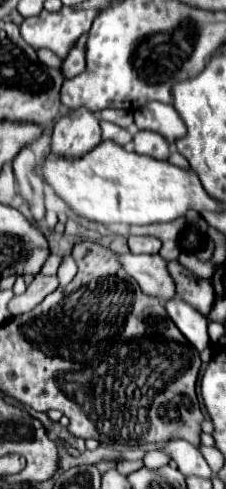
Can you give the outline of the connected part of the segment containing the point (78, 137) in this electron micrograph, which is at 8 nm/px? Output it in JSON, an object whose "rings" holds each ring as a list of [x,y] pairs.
{"rings":[[[74,108],[66,116],[60,116],[52,130],[52,154],[74,158],[92,150],[100,140],[98,114],[88,108]]]}

